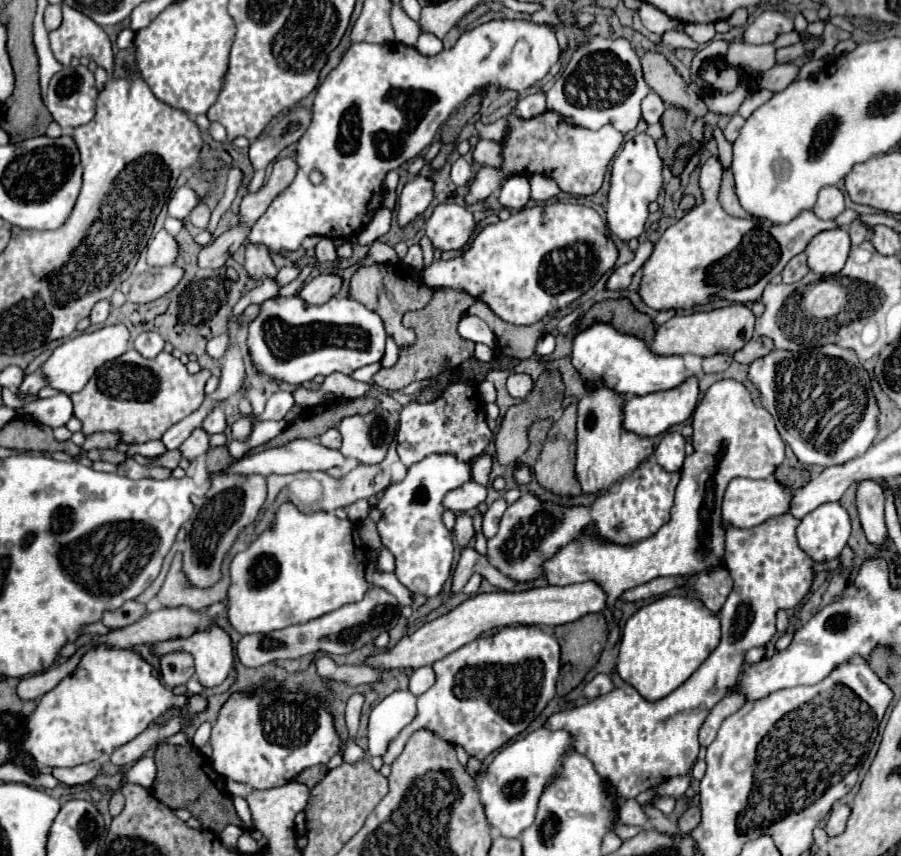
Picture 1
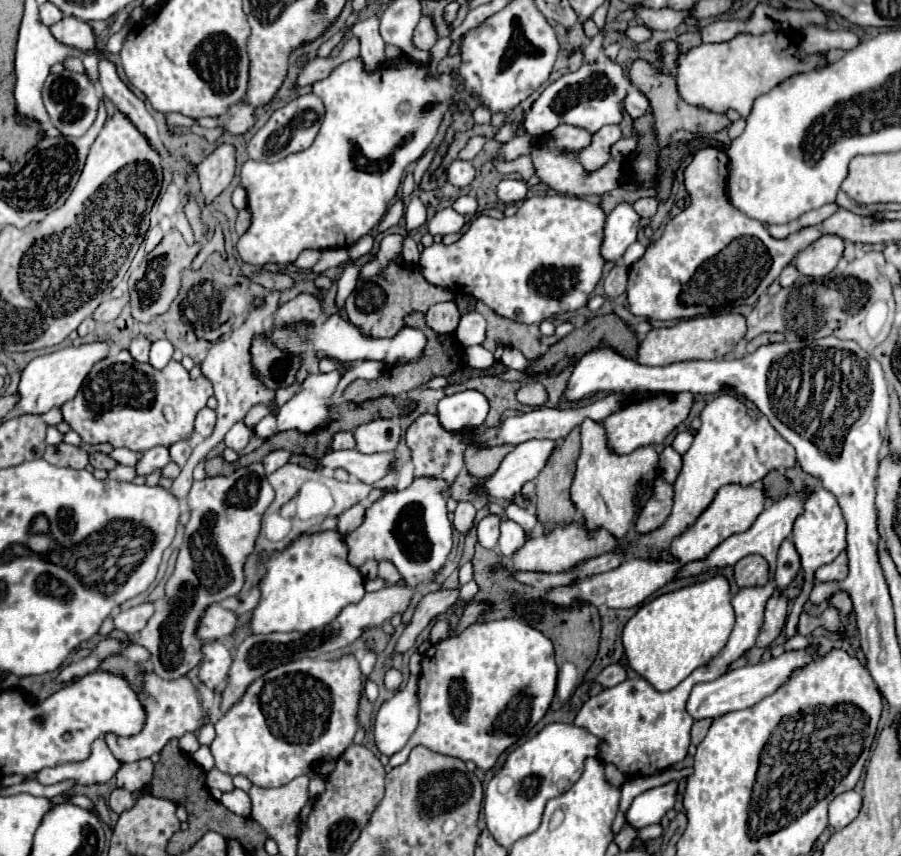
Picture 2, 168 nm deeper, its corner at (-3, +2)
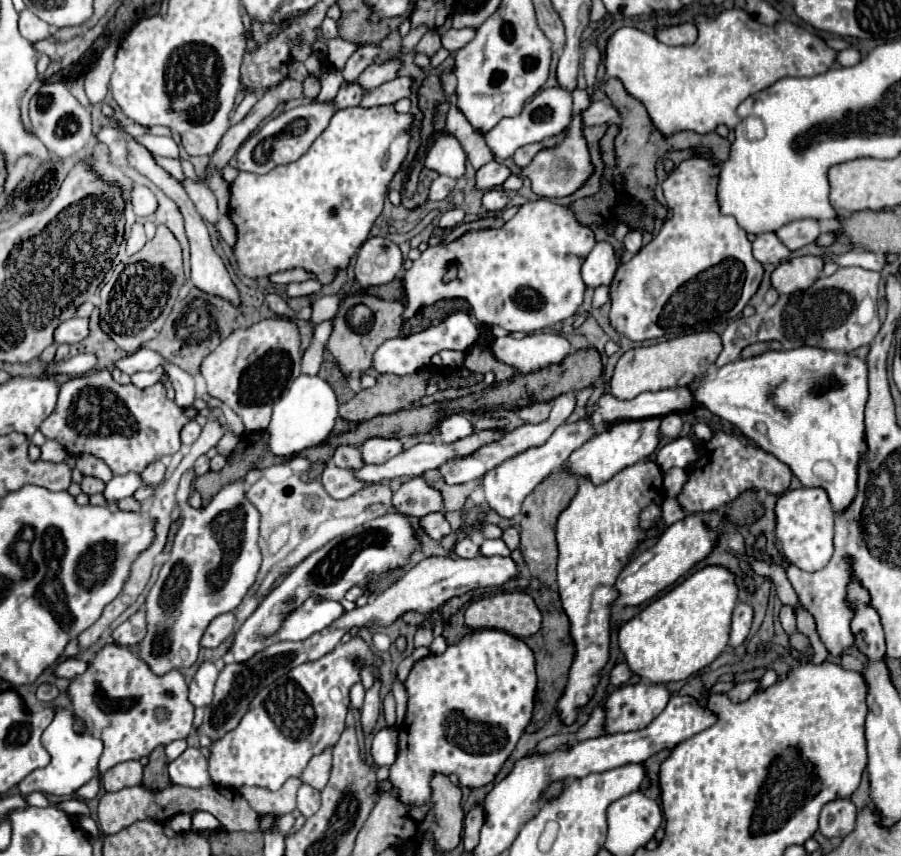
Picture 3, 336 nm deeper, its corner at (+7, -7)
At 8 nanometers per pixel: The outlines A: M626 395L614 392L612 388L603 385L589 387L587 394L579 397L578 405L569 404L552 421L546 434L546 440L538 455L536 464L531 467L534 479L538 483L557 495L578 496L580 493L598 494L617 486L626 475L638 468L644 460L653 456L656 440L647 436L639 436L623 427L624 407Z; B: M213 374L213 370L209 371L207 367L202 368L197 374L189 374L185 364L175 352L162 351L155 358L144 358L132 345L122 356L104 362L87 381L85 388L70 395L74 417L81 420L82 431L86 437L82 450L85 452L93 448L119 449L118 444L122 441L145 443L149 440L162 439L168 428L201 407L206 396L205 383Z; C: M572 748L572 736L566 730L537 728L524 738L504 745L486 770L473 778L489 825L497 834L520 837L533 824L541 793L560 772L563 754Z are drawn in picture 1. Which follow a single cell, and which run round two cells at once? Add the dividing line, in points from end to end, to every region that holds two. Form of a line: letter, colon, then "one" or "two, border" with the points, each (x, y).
A: two, border (577, 405), (574, 467), (582, 491)
B: two, border (86, 437), (95, 431), (112, 430), (120, 436), (121, 441)
C: one

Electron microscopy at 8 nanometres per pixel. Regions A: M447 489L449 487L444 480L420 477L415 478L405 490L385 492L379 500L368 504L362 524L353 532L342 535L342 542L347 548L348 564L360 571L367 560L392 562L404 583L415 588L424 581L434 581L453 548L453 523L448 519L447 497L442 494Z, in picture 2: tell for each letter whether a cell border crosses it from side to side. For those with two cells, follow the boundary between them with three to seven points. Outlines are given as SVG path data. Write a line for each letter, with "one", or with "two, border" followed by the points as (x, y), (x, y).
A: one

